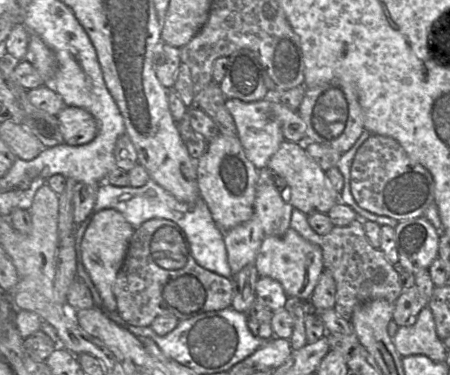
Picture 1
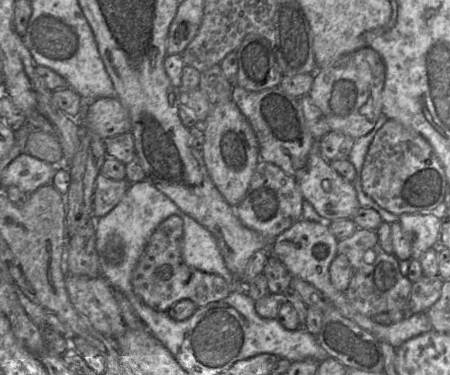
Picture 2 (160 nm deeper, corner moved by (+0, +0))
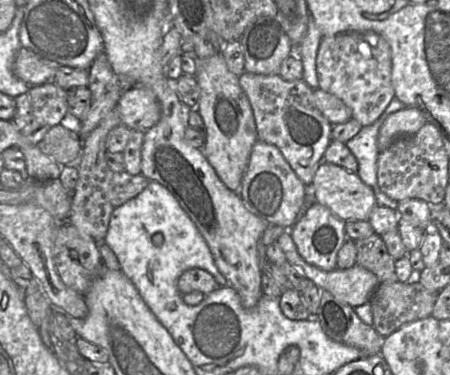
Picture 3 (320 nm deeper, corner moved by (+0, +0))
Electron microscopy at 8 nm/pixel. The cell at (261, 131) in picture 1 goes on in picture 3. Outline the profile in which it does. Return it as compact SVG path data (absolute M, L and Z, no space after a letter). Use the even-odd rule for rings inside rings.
M246 71L239 76L239 85L246 94L253 111L257 140L276 146L299 179L305 185L310 185L331 141L333 127L315 106L313 89L303 79L288 81L279 74L261 75Z

